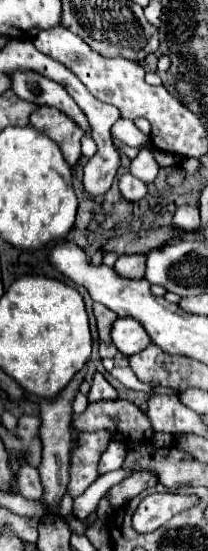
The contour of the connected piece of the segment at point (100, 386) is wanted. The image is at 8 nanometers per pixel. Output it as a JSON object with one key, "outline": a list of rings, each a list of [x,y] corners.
{"outline":[[[93,373],[93,381],[91,381],[91,391],[87,395],[87,399],[93,401],[101,401],[101,399],[117,399],[117,391],[115,387],[111,387],[107,383],[107,379],[101,373]]]}

